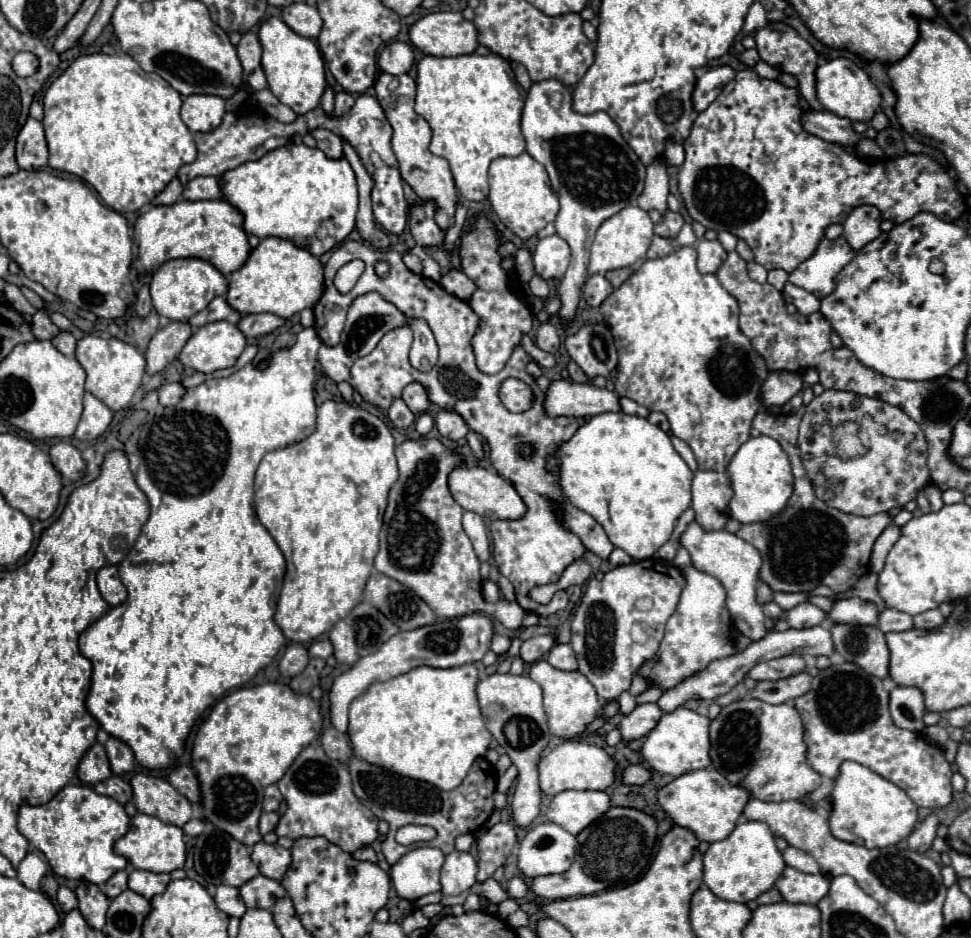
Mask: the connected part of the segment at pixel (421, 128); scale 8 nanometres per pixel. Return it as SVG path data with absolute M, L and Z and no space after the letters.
M379 75L377 83L375 83L375 91L377 91L377 99L393 127L393 153L399 161L399 173L401 179L417 193L419 199L423 201L431 201L435 203L435 223L447 231L453 227L455 221L455 209L461 203L461 195L455 187L449 163L443 157L437 157L429 151L429 143L431 143L431 129L429 123L419 117L413 111L415 105L415 81L409 75L399 75L399 85L391 91L389 83L393 81L393 75Z

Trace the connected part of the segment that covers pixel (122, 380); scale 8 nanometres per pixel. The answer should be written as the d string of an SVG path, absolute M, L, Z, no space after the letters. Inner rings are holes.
M85 335L81 341L77 341L77 361L87 371L87 383L85 389L93 393L97 399L101 399L109 409L121 411L127 409L135 397L135 393L141 387L143 375L145 375L145 355L139 353L133 345L119 341L115 337L111 339L99 339L93 335Z

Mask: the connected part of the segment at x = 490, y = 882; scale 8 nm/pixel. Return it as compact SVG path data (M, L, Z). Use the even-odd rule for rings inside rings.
M487 879L485 883L475 883L471 891L479 893L479 895L487 895L487 899L489 899L491 903L501 903L501 901L505 901L505 899L509 897L495 879Z

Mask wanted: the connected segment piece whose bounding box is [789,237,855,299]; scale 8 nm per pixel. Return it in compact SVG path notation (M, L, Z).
M837 237L833 241L823 239L817 251L813 253L813 257L803 261L789 275L789 283L807 289L815 297L823 299L833 291L835 287L833 279L839 273L839 269L843 269L843 265L851 263L853 259L855 259L855 251L843 237Z

